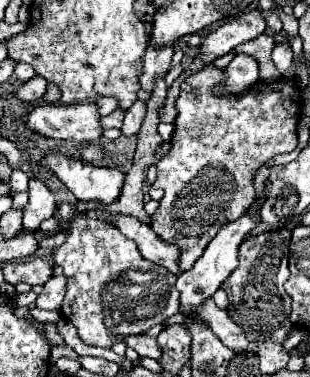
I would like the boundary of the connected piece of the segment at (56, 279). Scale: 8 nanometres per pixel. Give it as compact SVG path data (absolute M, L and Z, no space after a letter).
M51 276L51 280L47 280L47 284L43 286L43 292L35 300L35 306L41 310L61 310L65 284L67 280L63 276Z

